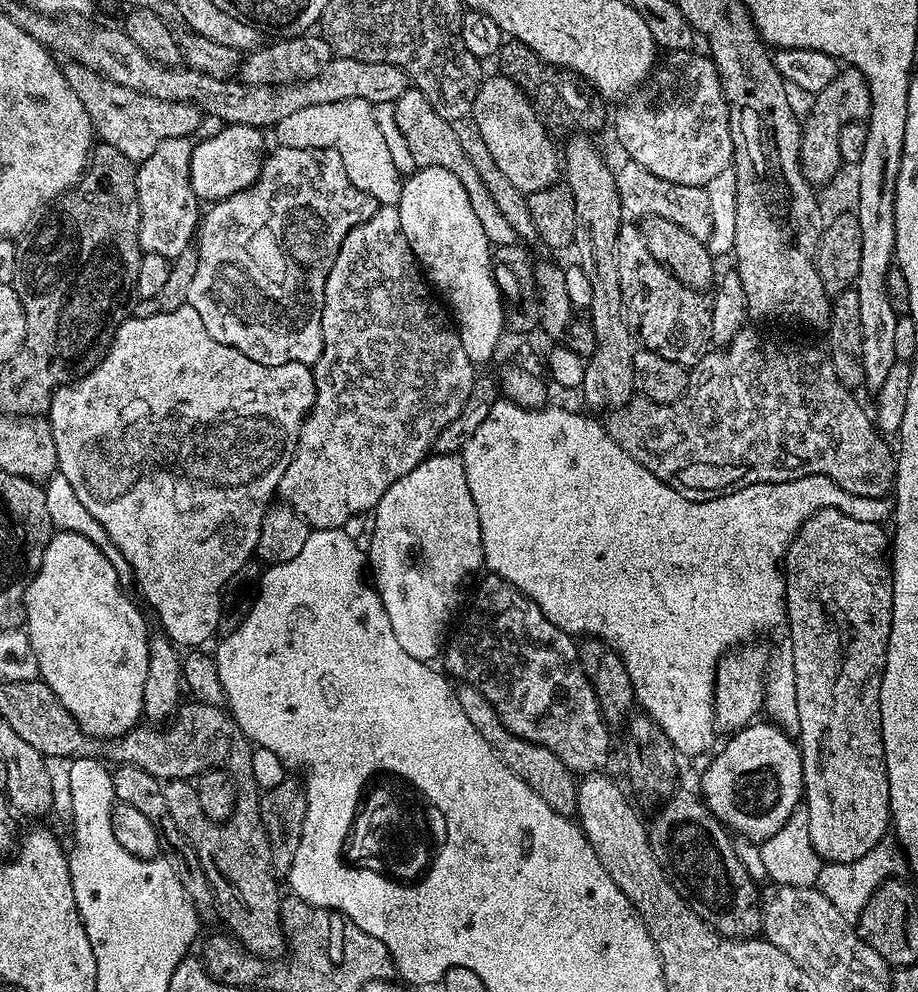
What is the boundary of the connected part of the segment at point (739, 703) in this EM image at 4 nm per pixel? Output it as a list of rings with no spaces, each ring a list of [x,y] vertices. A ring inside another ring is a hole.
[[[744,642],[727,651],[716,662],[716,685],[712,688],[712,719],[724,734],[735,734],[757,719],[764,705],[769,649],[757,642]]]

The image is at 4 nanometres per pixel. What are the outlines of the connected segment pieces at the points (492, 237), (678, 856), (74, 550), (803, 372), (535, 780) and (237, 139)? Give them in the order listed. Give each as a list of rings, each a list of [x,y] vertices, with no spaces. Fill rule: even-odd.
[[[410,86],[394,101],[392,109],[394,118],[398,122],[398,130],[402,130],[402,138],[406,138],[406,146],[410,146],[410,154],[414,154],[414,162],[417,166],[421,168],[442,166],[450,170],[450,174],[454,174],[458,182],[462,182],[466,194],[470,194],[470,206],[474,209],[478,223],[482,225],[482,230],[486,230],[488,243],[493,246],[517,243],[518,237],[514,226],[506,222],[502,210],[498,210],[494,198],[490,198],[490,190],[486,190],[482,178],[478,178],[478,170],[474,170],[470,158],[466,158],[466,153],[462,151],[462,145],[454,135],[454,130],[450,130],[450,126],[442,122],[442,118],[434,110],[434,106],[430,106],[428,99],[417,88]]]
[[[673,791],[672,795],[655,809],[656,817],[653,818],[652,824],[650,820],[647,825],[648,841],[654,858],[658,858],[668,881],[691,906],[694,914],[698,914],[698,918],[711,924],[721,936],[734,940],[755,937],[762,928],[762,904],[758,896],[756,900],[756,884],[752,881],[747,866],[740,861],[735,846],[732,845],[733,837],[729,829],[716,819],[716,815],[705,806],[703,799],[695,791],[680,791]]]
[[[53,531],[50,542],[42,554],[42,566],[36,571],[36,576],[30,582],[30,586],[24,595],[24,624],[29,636],[30,644],[33,647],[34,655],[38,658],[38,670],[40,671],[39,679],[43,680],[50,690],[70,710],[70,714],[82,726],[85,733],[93,738],[99,738],[101,741],[114,740],[117,736],[125,736],[129,730],[137,727],[144,716],[144,691],[146,690],[146,668],[150,666],[150,654],[148,653],[148,637],[150,627],[144,621],[144,616],[138,609],[132,605],[132,600],[124,596],[120,589],[122,578],[116,572],[115,566],[110,562],[106,554],[90,538],[82,538],[82,534],[73,532]]]
[[[741,331],[740,335],[732,339],[732,343],[721,347],[720,352],[709,351],[691,365],[688,374],[688,389],[682,399],[672,404],[659,404],[653,400],[647,400],[644,396],[637,395],[635,398],[623,404],[620,408],[613,408],[607,413],[608,420],[603,421],[603,426],[608,431],[608,436],[622,446],[630,458],[634,458],[654,478],[666,482],[676,492],[685,494],[699,494],[704,498],[724,496],[735,488],[745,488],[755,484],[777,484],[787,480],[797,480],[803,476],[825,476],[827,480],[833,480],[842,490],[854,494],[861,501],[876,500],[893,491],[896,483],[896,458],[897,453],[887,444],[885,437],[878,431],[873,417],[856,401],[857,393],[853,389],[842,386],[838,382],[838,374],[834,374],[832,357],[823,347],[814,348],[808,344],[778,344],[774,340],[762,340],[756,332]]]
[[[460,686],[456,688],[458,702],[462,702],[462,710],[466,710],[466,718],[474,725],[474,730],[482,734],[486,742],[490,742],[492,751],[500,755],[500,763],[507,766],[509,772],[518,774],[519,780],[531,788],[535,795],[540,797],[541,803],[555,812],[571,817],[576,810],[576,785],[577,777],[568,769],[546,746],[538,746],[526,738],[520,738],[504,725],[502,718],[490,706],[490,702],[479,690],[471,686]]]
[[[224,124],[221,129],[197,143],[190,158],[190,186],[204,202],[219,202],[246,190],[256,181],[264,164],[265,133],[261,129],[249,124]]]

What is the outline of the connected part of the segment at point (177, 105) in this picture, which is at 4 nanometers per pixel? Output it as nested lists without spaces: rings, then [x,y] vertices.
[[[68,60],[63,69],[74,94],[78,94],[82,106],[86,106],[86,114],[90,114],[95,135],[103,143],[126,154],[126,158],[133,162],[150,158],[150,154],[154,154],[154,150],[158,150],[158,146],[162,146],[166,138],[191,137],[192,131],[202,119],[200,109],[192,104],[152,98],[150,94],[118,86],[118,82],[110,82],[104,76],[99,76],[93,68],[82,66],[77,60]]]

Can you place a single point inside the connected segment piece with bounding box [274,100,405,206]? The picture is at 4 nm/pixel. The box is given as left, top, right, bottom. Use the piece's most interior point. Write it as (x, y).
(350, 128)

